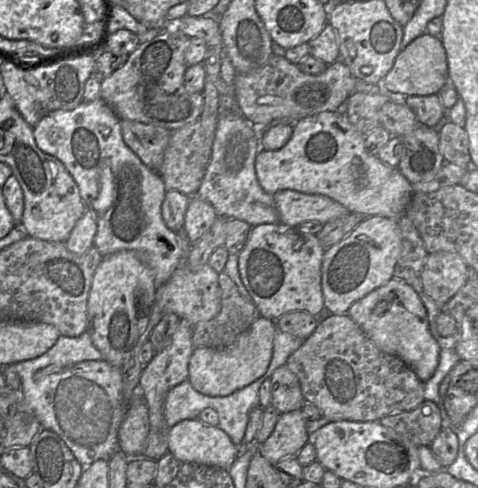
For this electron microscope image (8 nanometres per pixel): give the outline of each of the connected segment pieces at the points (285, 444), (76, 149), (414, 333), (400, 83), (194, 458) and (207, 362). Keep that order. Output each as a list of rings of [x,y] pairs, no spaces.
[[[302,409],[281,413],[271,435],[264,443],[258,444],[261,455],[273,465],[283,458],[296,457],[310,441],[307,422]]]
[[[102,99],[83,101],[73,110],[56,110],[44,116],[34,127],[33,136],[38,148],[57,158],[76,182],[80,196],[97,223],[94,246],[102,257],[118,251],[133,252],[153,272],[156,285],[164,284],[181,261],[176,232],[164,223],[161,206],[167,192],[159,173],[147,167],[125,144],[121,119]]]
[[[393,277],[385,285],[353,303],[347,314],[377,348],[399,357],[422,382],[433,376],[441,348],[430,332],[425,306],[417,292],[406,282]]]
[[[429,33],[415,38],[400,51],[393,67],[381,82],[381,85],[397,99],[439,94],[447,84],[449,84],[449,74],[446,51],[440,37]]]
[[[197,419],[183,420],[170,428],[168,452],[179,461],[196,463],[229,470],[239,455],[239,447],[218,426],[211,426]]]
[[[259,316],[233,344],[226,348],[194,348],[188,366],[188,380],[193,388],[207,396],[227,396],[264,375],[273,354],[277,328],[274,322],[276,321]]]

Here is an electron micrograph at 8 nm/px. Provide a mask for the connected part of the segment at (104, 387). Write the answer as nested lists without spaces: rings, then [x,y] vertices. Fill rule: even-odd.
[[[88,332],[77,337],[62,336],[41,356],[14,364],[21,378],[23,398],[33,409],[42,429],[58,434],[82,466],[97,460],[109,461],[119,450],[118,431],[128,406],[122,395],[122,371],[104,360]]]

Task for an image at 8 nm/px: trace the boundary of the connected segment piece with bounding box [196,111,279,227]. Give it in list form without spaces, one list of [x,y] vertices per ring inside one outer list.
[[[222,111],[217,121],[211,159],[207,165],[202,183],[196,192],[197,197],[209,202],[214,207],[219,217],[243,220],[252,227],[261,224],[279,223],[279,215],[273,195],[268,194],[261,187],[256,177],[255,159],[261,149],[261,133],[263,131],[258,131],[257,127],[239,112]]]

